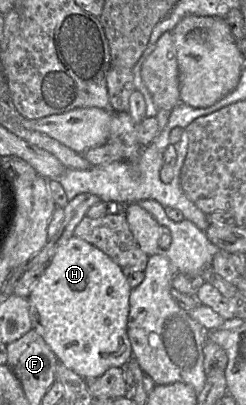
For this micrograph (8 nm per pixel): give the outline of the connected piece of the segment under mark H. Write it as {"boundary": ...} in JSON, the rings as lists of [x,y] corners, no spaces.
{"boundary":[[[73,235],[65,244],[59,247],[50,262],[46,265],[44,273],[38,282],[33,286],[30,295],[27,298],[29,302],[29,316],[32,328],[44,339],[46,344],[56,355],[59,362],[85,380],[98,378],[102,376],[109,368],[123,367],[133,357],[132,347],[127,335],[129,297],[131,291],[132,288],[122,272],[122,267],[116,264],[108,255],[99,250],[97,247]]]}

